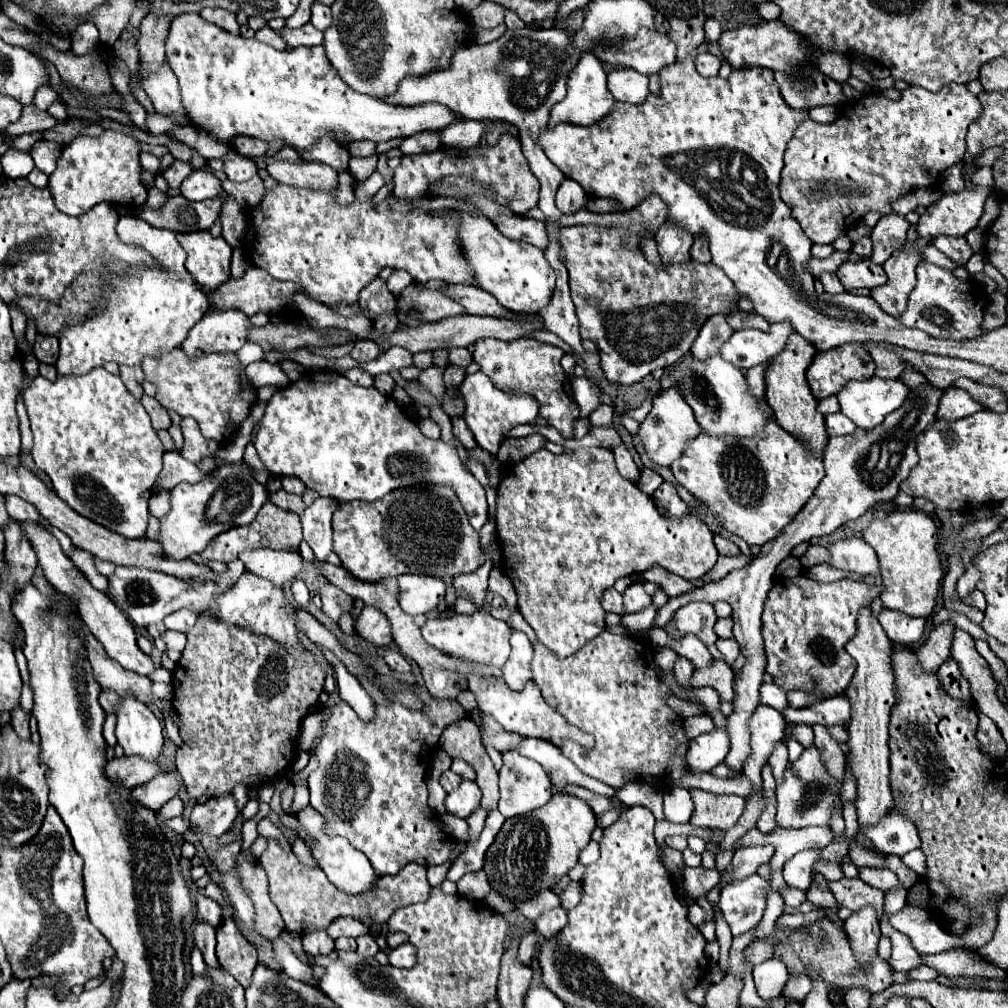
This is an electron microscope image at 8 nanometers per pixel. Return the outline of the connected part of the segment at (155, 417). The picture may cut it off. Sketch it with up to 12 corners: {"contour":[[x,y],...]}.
{"contour":[[143,395],[155,431],[171,427],[171,417],[153,397]]}

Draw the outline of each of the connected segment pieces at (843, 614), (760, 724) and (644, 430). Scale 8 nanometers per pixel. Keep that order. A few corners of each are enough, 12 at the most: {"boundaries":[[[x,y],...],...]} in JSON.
{"boundaries":[[[795,577],[767,595],[767,667],[785,691],[845,693],[845,645],[883,593]],[[759,705],[749,719],[743,773],[761,789],[761,769],[785,737],[785,717]],[[675,389],[639,427],[647,455],[669,467],[701,427]]]}

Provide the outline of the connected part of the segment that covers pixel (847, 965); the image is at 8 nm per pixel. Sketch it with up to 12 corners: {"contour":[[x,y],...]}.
{"contour":[[805,925],[779,947],[789,973],[815,971],[833,989],[893,985],[889,959],[861,965],[845,929]]}

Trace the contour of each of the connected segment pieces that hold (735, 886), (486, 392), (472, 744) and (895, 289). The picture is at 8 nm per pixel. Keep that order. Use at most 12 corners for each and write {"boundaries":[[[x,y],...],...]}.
{"boundaries":[[[757,873],[721,889],[719,907],[733,935],[757,927],[769,881]],[[485,373],[461,383],[463,419],[497,455],[511,427],[533,423],[539,403],[507,393]],[[463,717],[443,731],[441,747],[473,765],[487,811],[499,787],[481,729]],[[931,239],[905,243],[883,265],[889,281],[871,297],[897,317],[915,287]]]}

